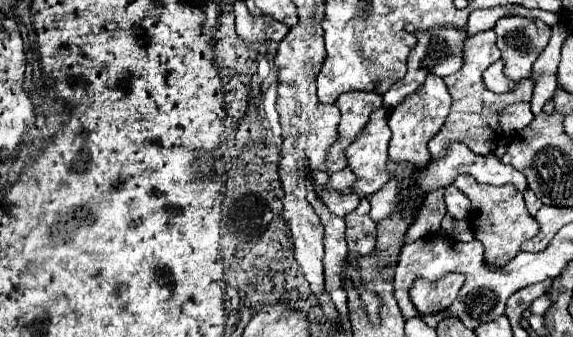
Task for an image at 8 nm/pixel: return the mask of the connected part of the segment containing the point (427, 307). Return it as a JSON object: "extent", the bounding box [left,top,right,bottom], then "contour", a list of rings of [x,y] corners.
{"extent":[408,272,466,314],"contour":[[[450,272],[450,274],[442,276],[442,280],[436,280],[436,282],[418,278],[418,280],[414,280],[408,296],[420,314],[442,312],[458,296],[464,280],[466,278],[460,272]]]}

